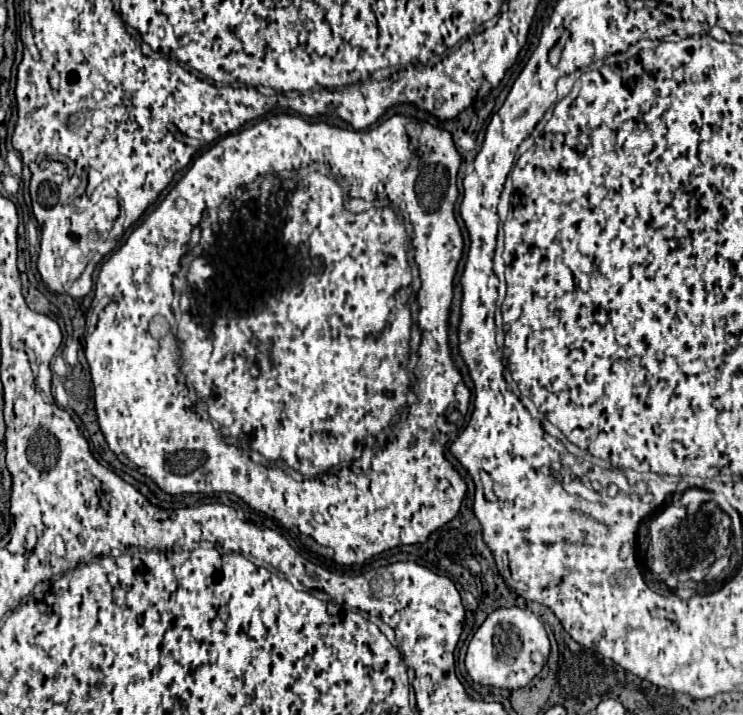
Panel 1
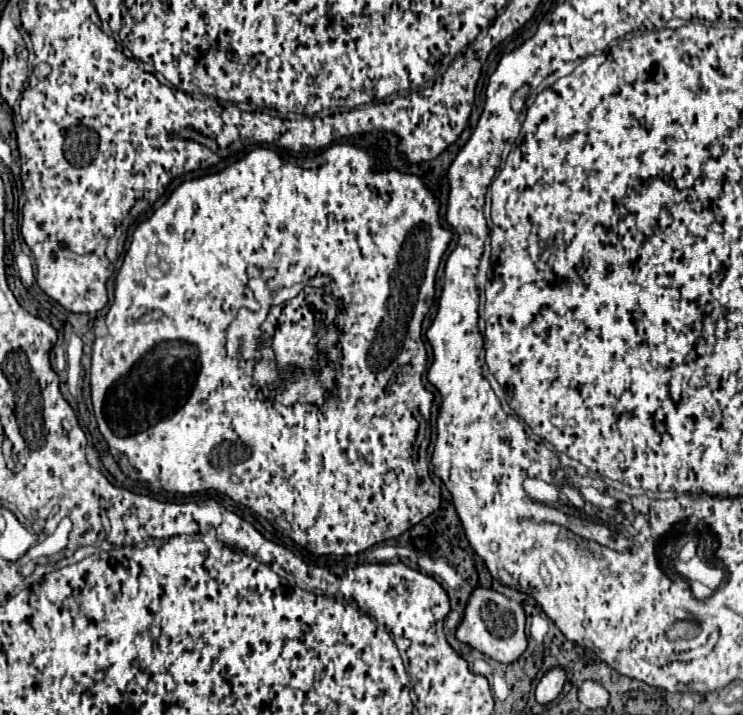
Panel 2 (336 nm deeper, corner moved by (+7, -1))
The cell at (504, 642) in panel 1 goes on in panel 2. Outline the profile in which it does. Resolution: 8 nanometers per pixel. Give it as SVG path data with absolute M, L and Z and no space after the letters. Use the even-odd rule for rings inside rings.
M477 587L471 591L469 601L465 605L461 623L455 631L455 637L461 643L471 645L473 649L489 655L491 659L499 663L513 663L523 655L527 649L527 637L525 637L525 611L521 603L505 597L503 593L487 587Z

